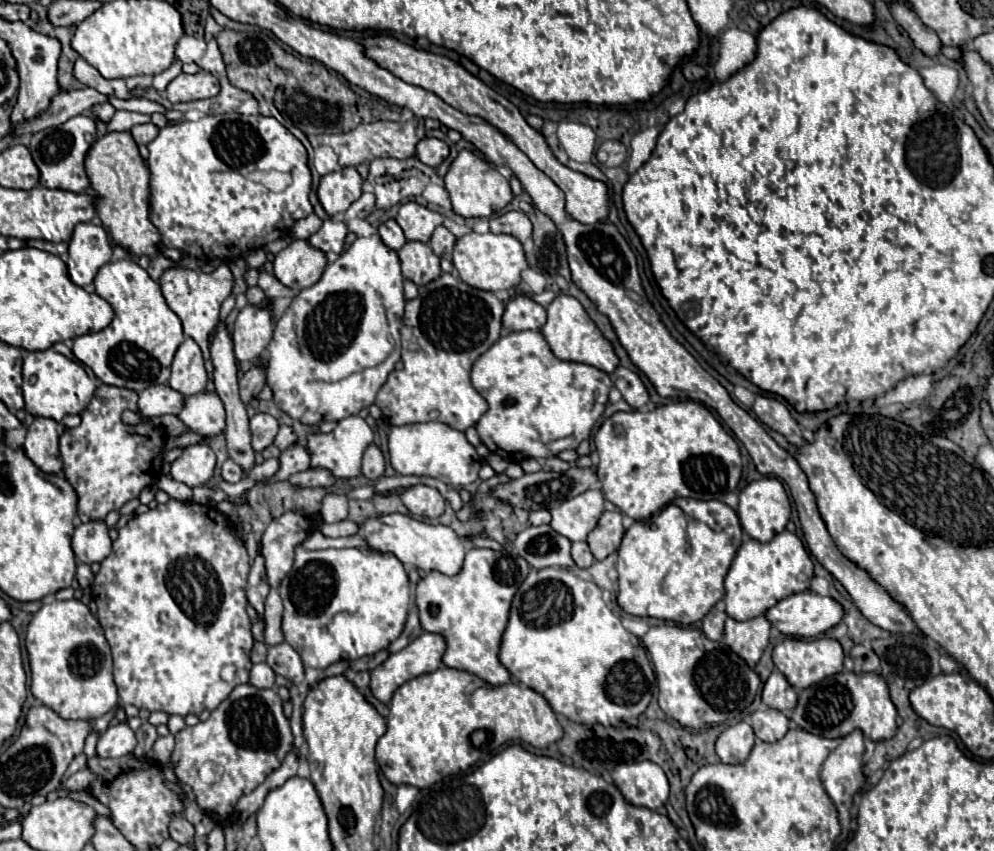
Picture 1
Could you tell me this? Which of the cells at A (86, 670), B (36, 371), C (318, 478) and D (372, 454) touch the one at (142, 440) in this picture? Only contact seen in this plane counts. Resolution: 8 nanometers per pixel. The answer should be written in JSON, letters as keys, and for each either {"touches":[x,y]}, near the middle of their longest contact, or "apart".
{"A":"apart","B":{"touches":[89,402]},"C":"apart","D":"apart"}

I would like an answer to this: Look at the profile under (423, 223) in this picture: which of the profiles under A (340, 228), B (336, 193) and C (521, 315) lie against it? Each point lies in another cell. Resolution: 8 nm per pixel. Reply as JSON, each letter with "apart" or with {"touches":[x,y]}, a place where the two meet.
{"A":"apart","B":"apart","C":"apart"}

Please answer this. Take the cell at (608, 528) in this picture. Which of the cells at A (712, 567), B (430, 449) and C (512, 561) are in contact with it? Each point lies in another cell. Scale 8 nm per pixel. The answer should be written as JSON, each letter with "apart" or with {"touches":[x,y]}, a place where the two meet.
{"A":{"touches":[620,541]},"B":"apart","C":"apart"}

